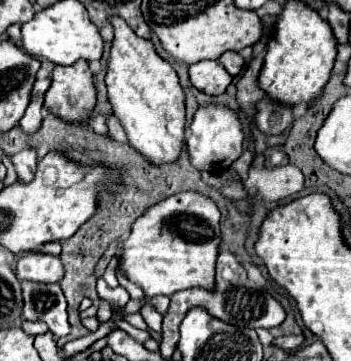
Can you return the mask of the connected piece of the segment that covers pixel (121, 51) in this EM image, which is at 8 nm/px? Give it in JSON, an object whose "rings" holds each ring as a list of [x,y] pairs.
{"rings":[[[114,18],[114,42],[108,60],[108,102],[120,120],[130,144],[154,166],[172,164],[186,150],[184,142],[184,90],[176,70],[162,60],[150,40],[138,38],[122,18]]]}

